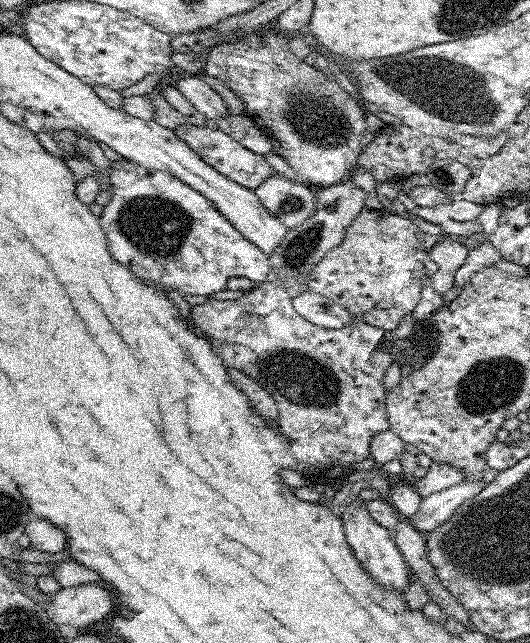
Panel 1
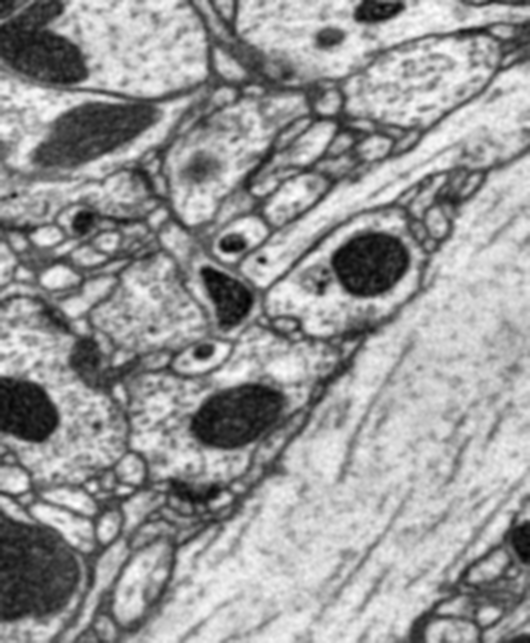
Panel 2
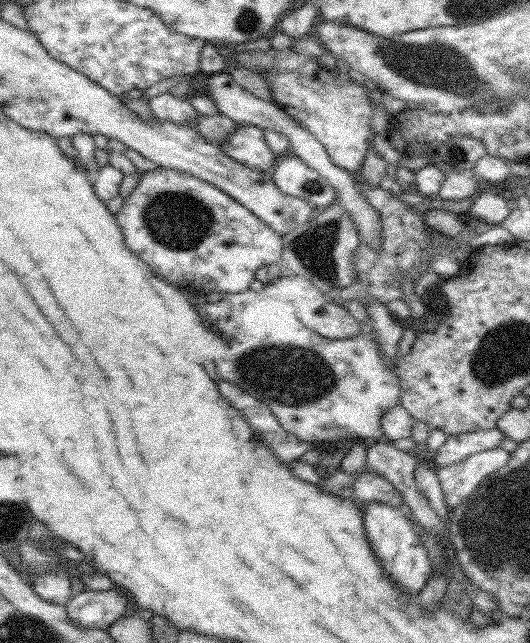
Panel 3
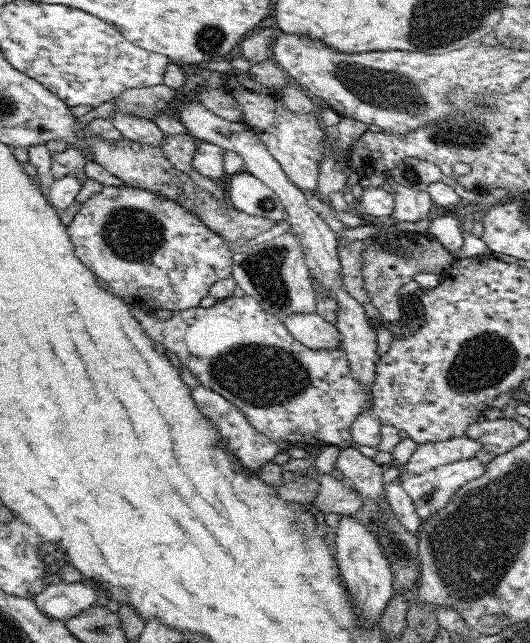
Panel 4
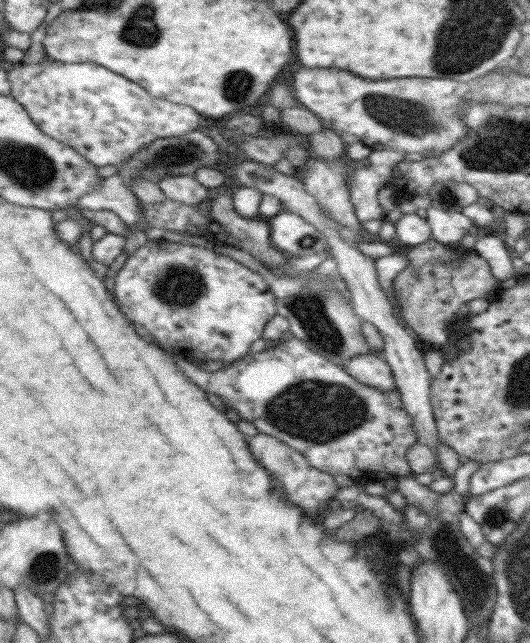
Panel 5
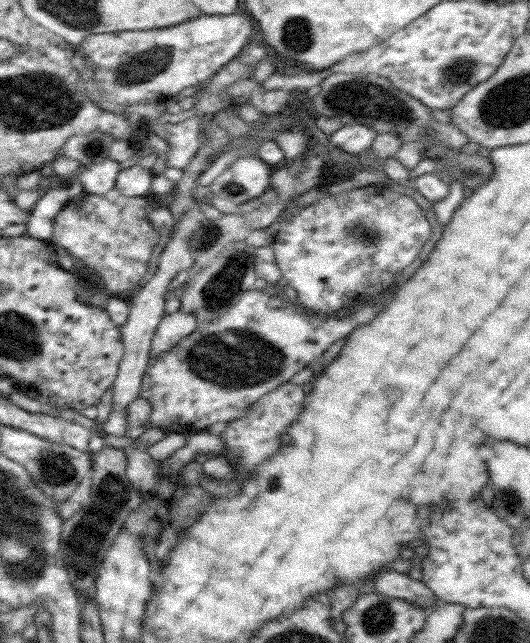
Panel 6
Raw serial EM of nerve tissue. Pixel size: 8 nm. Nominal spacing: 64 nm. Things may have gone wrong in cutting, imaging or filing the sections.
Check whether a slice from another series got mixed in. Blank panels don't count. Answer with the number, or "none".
none

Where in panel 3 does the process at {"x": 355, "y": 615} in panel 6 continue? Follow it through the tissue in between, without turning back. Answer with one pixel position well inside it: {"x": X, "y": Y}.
{"x": 134, "y": 635}

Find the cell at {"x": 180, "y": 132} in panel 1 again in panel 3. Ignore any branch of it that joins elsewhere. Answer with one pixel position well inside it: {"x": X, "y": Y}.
{"x": 247, "y": 147}

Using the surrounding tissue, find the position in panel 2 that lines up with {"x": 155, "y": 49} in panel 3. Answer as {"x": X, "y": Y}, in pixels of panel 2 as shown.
{"x": 380, "y": 92}

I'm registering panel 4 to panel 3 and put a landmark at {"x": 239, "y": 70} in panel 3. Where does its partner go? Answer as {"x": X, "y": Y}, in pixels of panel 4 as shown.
{"x": 200, "y": 86}

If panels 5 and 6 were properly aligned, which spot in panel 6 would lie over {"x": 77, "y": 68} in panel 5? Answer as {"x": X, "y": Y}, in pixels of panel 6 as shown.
{"x": 456, "y": 7}

